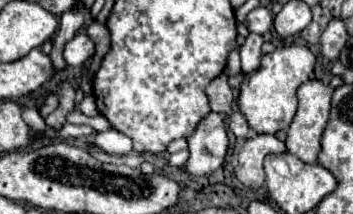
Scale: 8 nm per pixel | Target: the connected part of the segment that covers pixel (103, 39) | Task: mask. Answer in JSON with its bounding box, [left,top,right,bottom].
[86,22,110,82]

